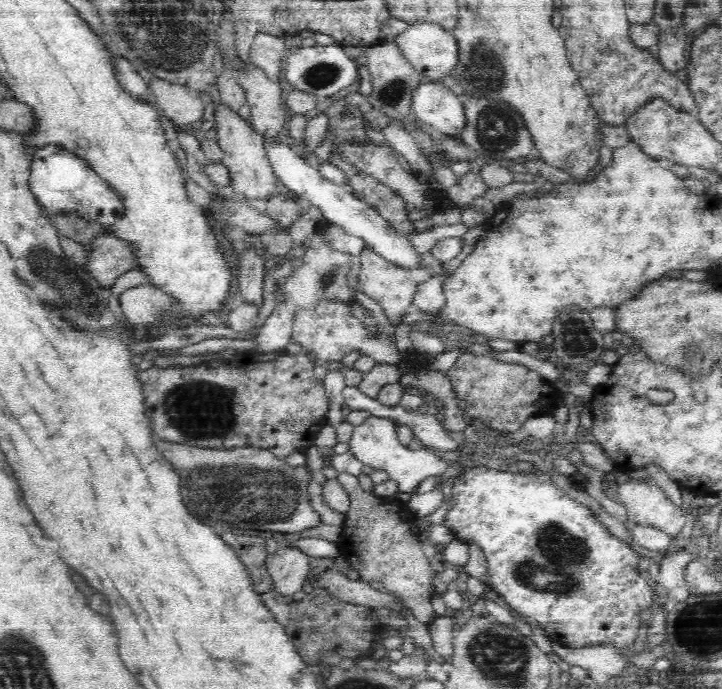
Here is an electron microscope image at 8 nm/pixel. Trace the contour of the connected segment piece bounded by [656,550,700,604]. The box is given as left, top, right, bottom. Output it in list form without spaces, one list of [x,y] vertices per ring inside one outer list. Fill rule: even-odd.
[[[690,550],[678,551],[672,555],[668,554],[660,563],[661,569],[656,577],[656,582],[666,588],[671,604],[687,601],[691,597],[692,592],[684,578],[684,570],[690,562],[697,558],[700,559]]]

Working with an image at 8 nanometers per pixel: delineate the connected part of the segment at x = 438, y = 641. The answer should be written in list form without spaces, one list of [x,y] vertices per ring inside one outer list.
[[[440,615],[437,616],[431,623],[427,625],[428,630],[430,631],[430,636],[432,637],[432,644],[434,648],[434,652],[440,656],[440,658],[444,658],[445,665],[440,664],[442,666],[446,666],[449,668],[450,665],[452,665],[453,662],[453,638],[456,633],[456,620],[458,620],[458,615],[451,615],[451,616],[444,616]]]

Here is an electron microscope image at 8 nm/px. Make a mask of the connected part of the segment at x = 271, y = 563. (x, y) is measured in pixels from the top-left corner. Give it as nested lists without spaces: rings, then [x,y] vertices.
[[[282,548],[267,555],[265,568],[272,587],[287,597],[302,590],[309,569],[309,557],[298,549]]]

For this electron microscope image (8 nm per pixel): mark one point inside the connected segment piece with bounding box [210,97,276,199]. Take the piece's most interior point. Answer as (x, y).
(245, 150)

